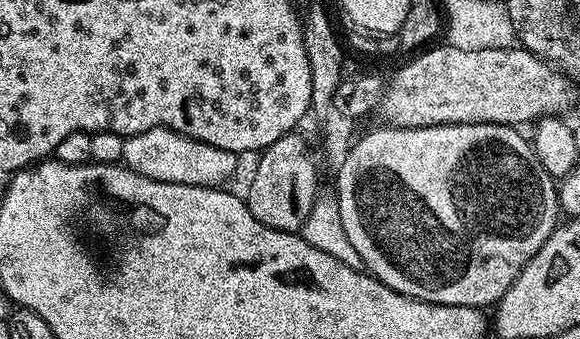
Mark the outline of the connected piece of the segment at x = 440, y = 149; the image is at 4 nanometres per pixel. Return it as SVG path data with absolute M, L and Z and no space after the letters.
M494 123L431 125L413 129L379 128L373 133L366 134L365 137L360 135L353 140L345 152L349 153L345 155L344 162L336 173L336 191L334 191L346 236L358 254L362 255L367 270L386 287L419 301L429 301L435 305L461 305L475 309L495 306L518 279L528 260L544 246L546 239L550 239L558 224L556 216L561 216L562 213L557 182L537 159L531 140L527 136L524 138L519 128Z

